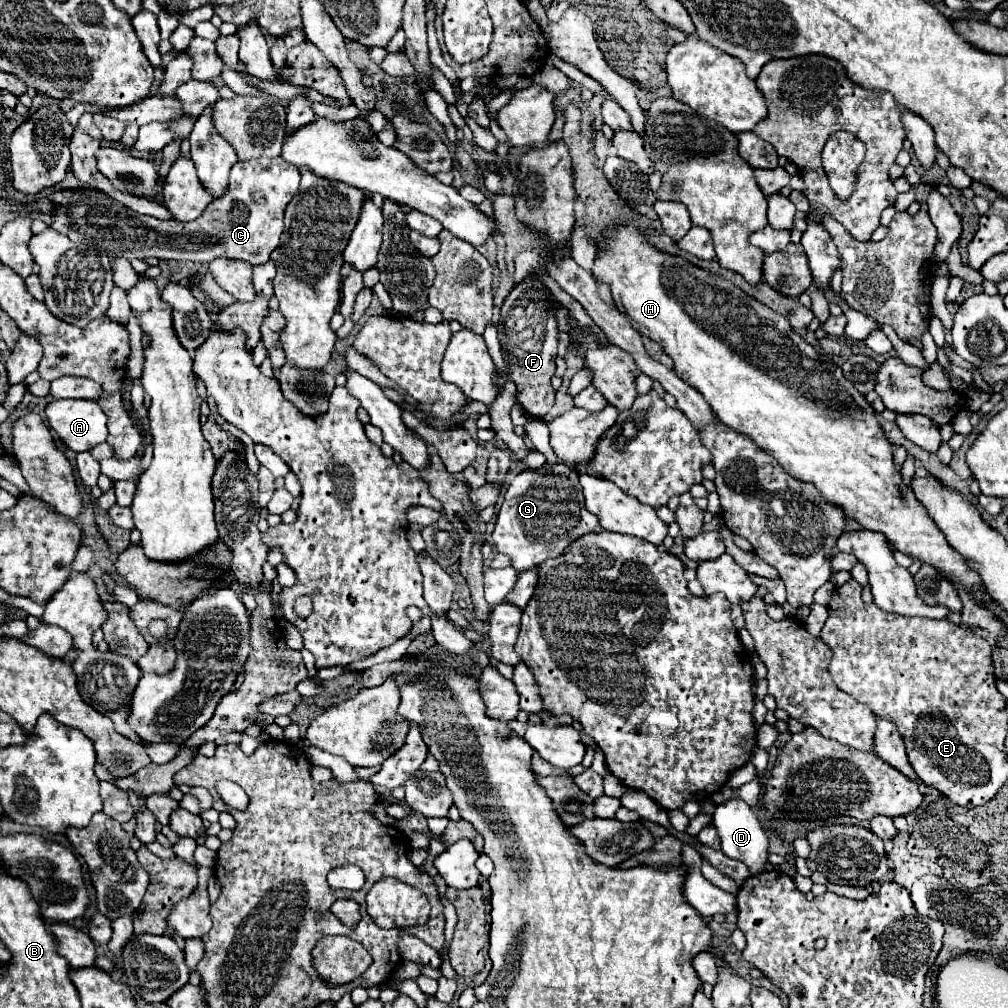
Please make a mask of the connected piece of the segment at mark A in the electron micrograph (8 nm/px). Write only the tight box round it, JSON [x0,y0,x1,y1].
[45,399,107,451]

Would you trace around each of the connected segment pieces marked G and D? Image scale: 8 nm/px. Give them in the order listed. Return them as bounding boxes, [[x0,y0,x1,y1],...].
[[493,469,597,573],[713,797,767,875]]

